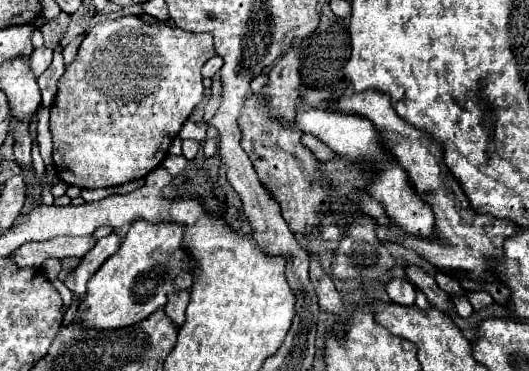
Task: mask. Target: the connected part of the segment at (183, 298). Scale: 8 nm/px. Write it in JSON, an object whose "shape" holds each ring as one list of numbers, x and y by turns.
{"shape":[[176,291,176,293,168,295,168,303,164,307,164,313,170,317,170,321,174,323,176,329,180,329,184,323,184,311,186,311,188,301,190,301,188,291]]}

